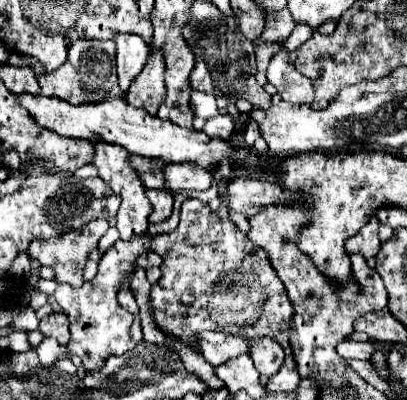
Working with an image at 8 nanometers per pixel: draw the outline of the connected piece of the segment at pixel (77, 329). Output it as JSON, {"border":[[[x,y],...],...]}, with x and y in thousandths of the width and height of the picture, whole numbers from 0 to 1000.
{"border":[[[351,583],[351,588],[322,593],[322,603],[287,603],[248,643],[243,683],[224,703],[224,718],[199,718],[189,728],[189,743],[179,743],[174,758],[165,753],[165,728],[177,723],[174,715],[160,713],[160,708],[140,713],[135,748],[174,803],[174,853],[170,853],[165,873],[199,898],[199,908],[214,928],[243,923],[268,888],[302,888],[332,868],[332,858],[317,843],[317,818],[327,808],[327,793],[287,758],[287,733],[312,708],[312,698],[327,693],[327,683],[337,673],[337,663],[332,663],[337,648],[346,638],[371,633],[376,598],[381,598],[381,588]]]}

